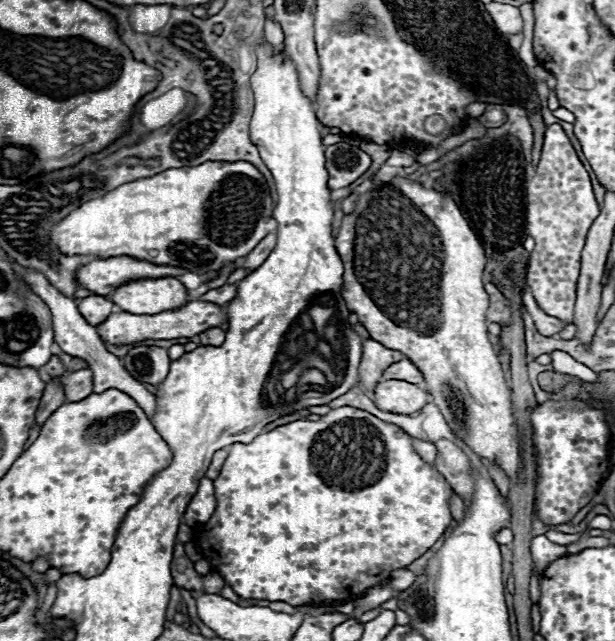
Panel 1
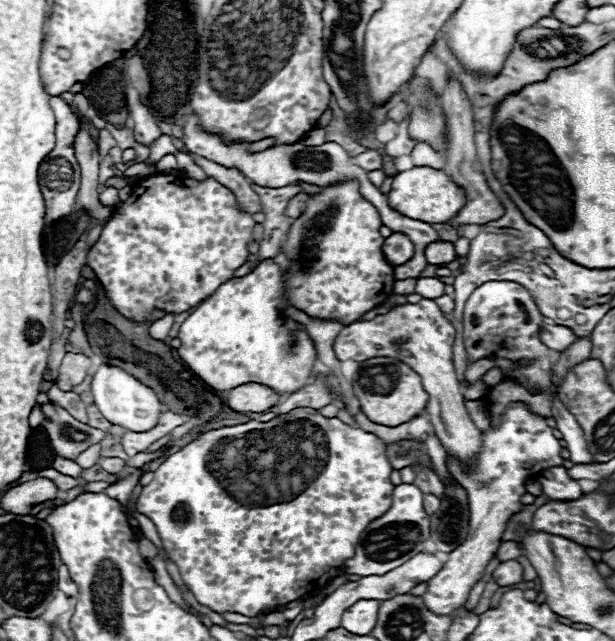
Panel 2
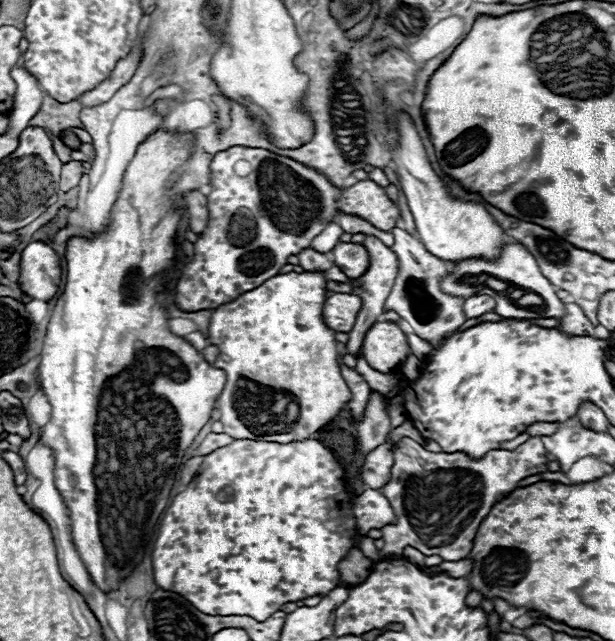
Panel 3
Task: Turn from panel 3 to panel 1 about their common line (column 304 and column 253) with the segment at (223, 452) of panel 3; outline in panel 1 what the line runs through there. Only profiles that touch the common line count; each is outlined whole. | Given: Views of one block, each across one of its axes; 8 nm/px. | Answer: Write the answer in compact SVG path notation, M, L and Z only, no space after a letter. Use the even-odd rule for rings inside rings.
M350 406L334 408L316 422L296 420L286 426L278 426L272 432L256 436L250 444L240 444L240 442L232 444L232 450L222 466L222 472L214 480L214 490L216 490L214 496L216 496L218 506L208 522L200 524L200 528L198 526L194 528L196 546L198 546L198 536L200 536L202 554L212 562L210 566L214 570L218 570L218 574L226 580L226 584L230 584L234 588L234 592L238 596L272 600L272 602L280 600L280 602L286 602L292 606L300 606L300 604L316 606L326 600L346 600L352 596L360 596L366 588L376 586L392 570L406 568L406 564L420 558L444 534L444 530L448 528L448 524L452 520L450 508L448 508L448 498L450 498L452 488L432 466L428 466L414 452L410 436L406 432L402 432L398 426L386 424L372 414L358 410L358 408L350 408Z

